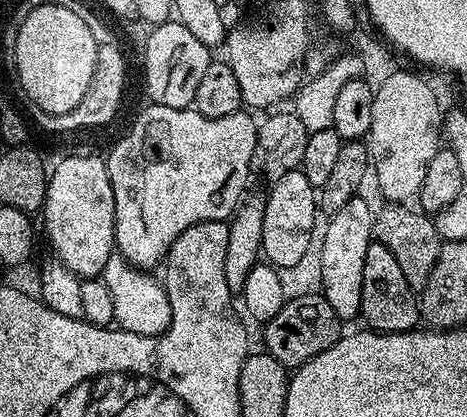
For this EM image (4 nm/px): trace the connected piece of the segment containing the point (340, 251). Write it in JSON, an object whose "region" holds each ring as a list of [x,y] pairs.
{"region":[[[359,196],[348,200],[340,212],[329,215],[325,219],[326,231],[321,231],[322,255],[318,258],[318,266],[322,269],[322,287],[320,293],[332,306],[336,316],[348,324],[357,319],[362,312],[360,304],[360,288],[364,284],[364,256],[368,253],[368,244],[374,238],[375,211]]]}

